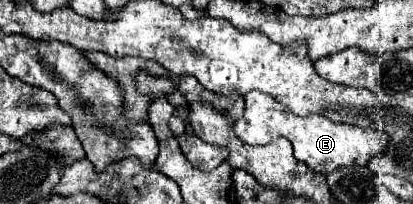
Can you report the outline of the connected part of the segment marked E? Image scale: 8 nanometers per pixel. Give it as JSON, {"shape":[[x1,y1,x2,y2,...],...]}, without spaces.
{"shape":[[252,90,244,96,246,108,244,116,240,120,234,120,234,132,248,144,268,144,280,136,288,138,294,146,296,160,304,162,312,170,320,174,330,174,340,166,364,166,374,156,378,156,384,150,384,144,388,142,386,134,374,128,360,128,352,124,340,124,332,122,330,118,324,118,322,114,308,114,298,116,292,114,292,110,286,110,286,106,280,106,276,98,270,94,264,94,260,90]]}

